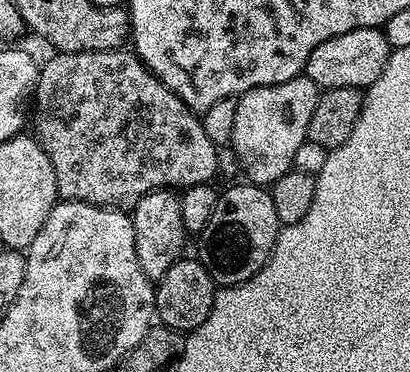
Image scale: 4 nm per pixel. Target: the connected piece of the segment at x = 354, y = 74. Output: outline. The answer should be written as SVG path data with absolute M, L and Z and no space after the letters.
M383 28L346 31L346 35L334 35L334 39L318 43L318 47L310 51L304 73L321 90L350 87L364 91L374 83L374 79L378 79L378 75L382 75L392 51Z

